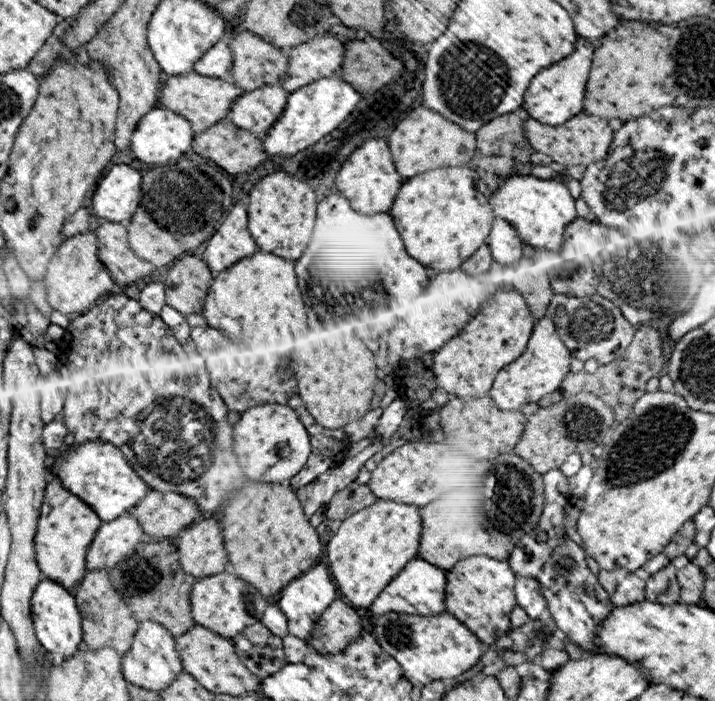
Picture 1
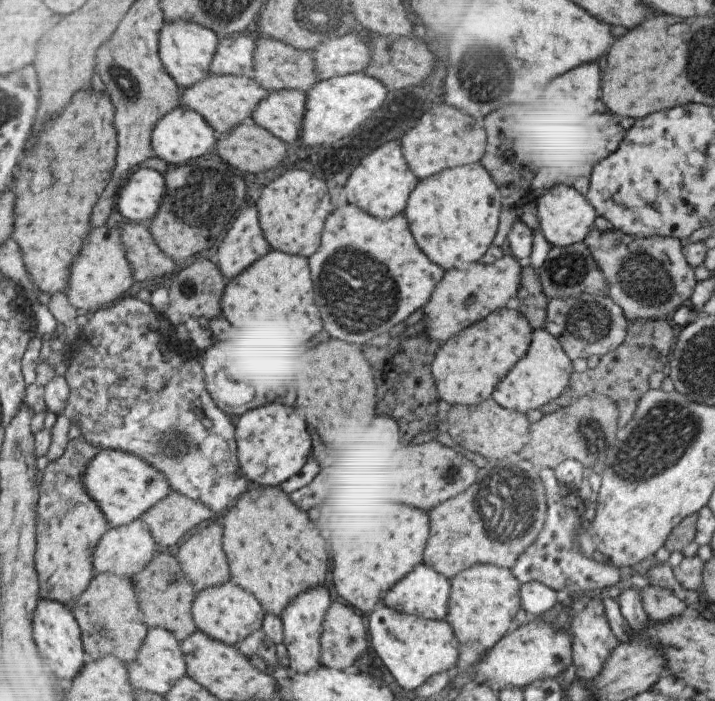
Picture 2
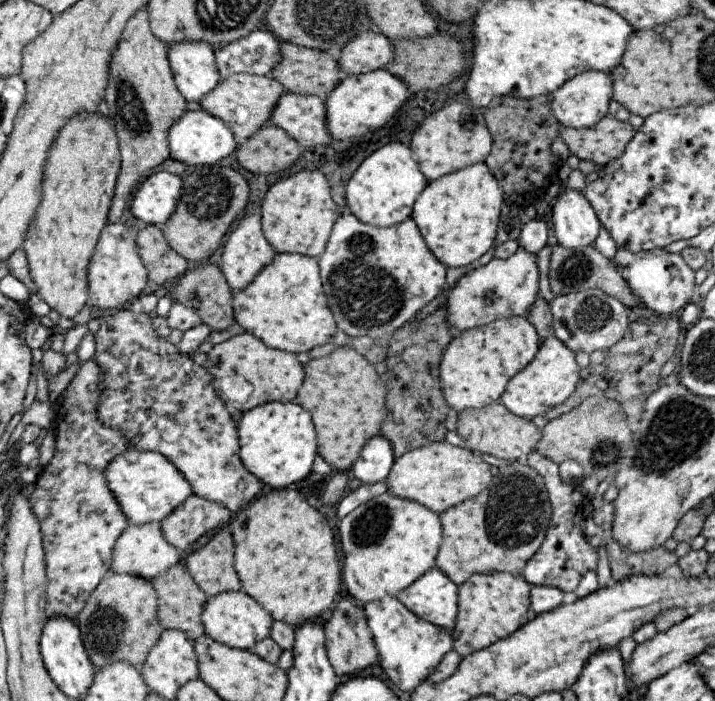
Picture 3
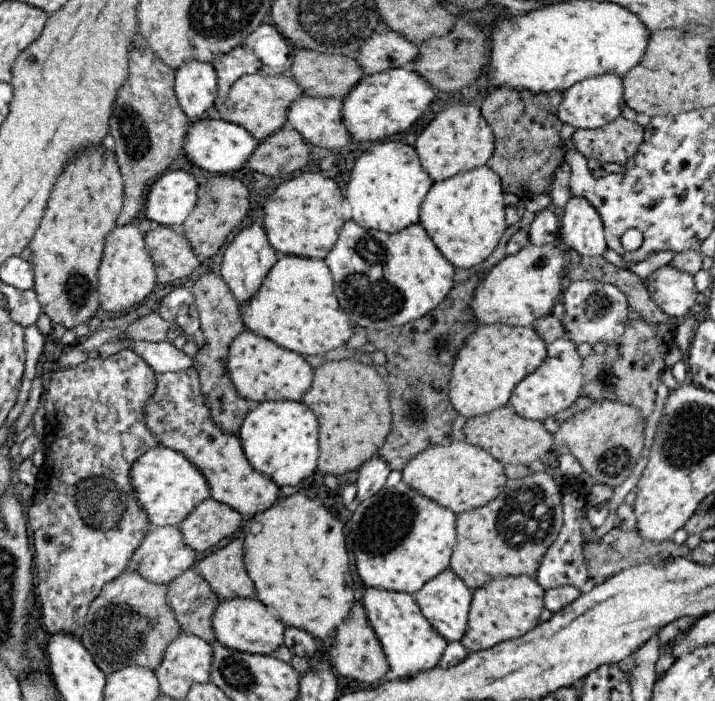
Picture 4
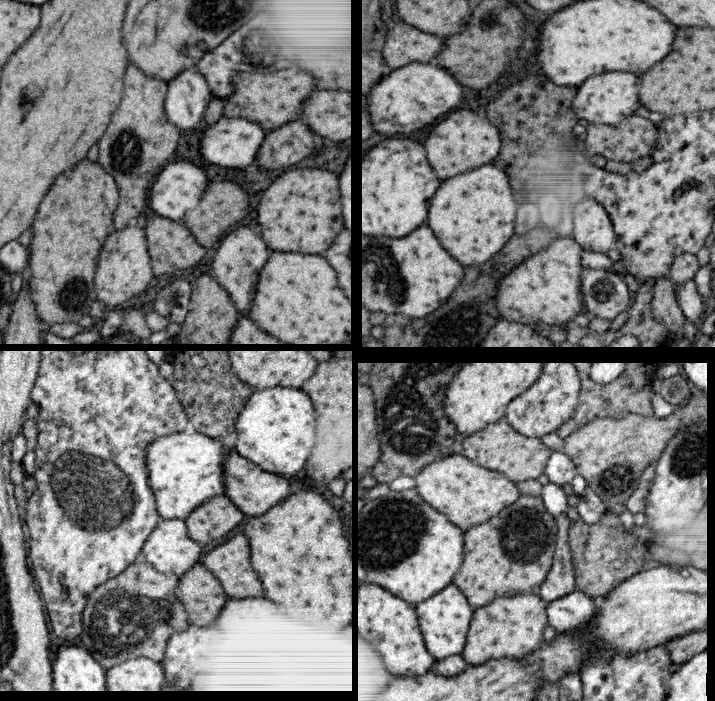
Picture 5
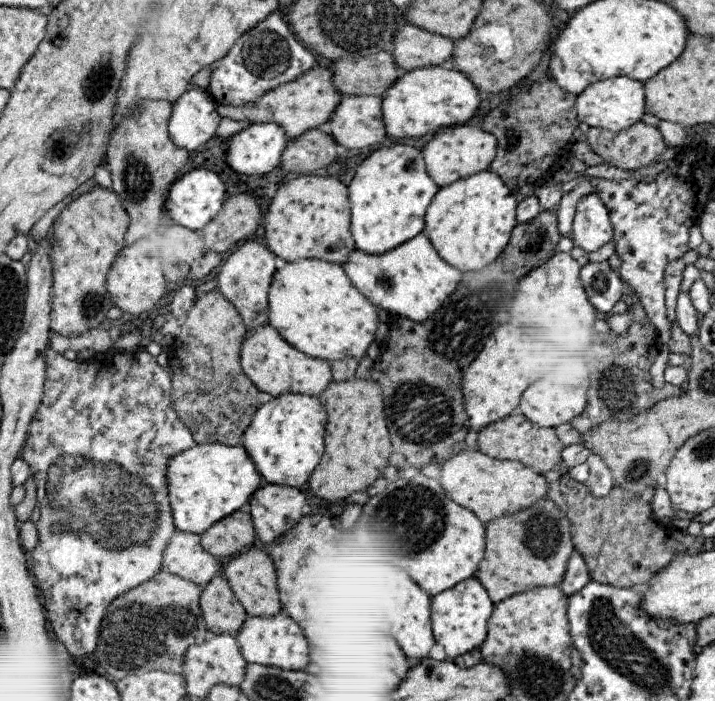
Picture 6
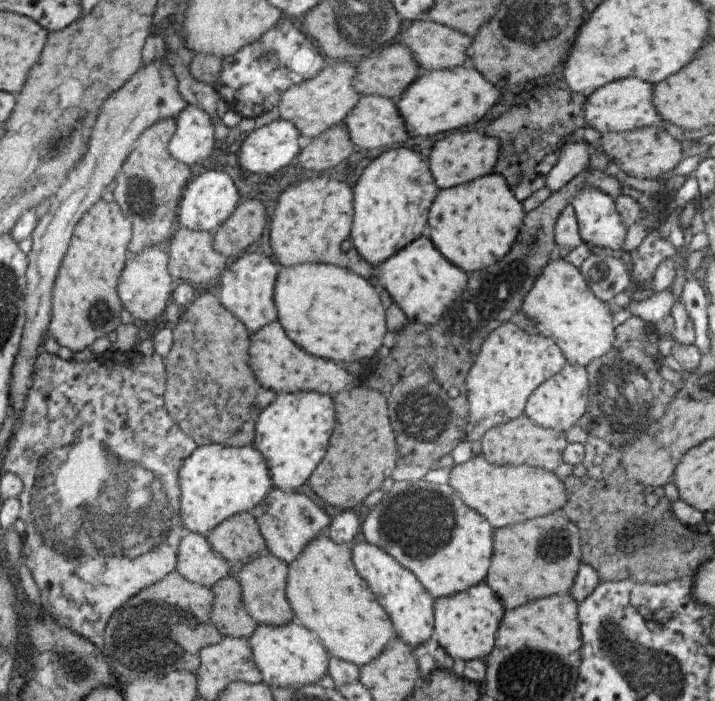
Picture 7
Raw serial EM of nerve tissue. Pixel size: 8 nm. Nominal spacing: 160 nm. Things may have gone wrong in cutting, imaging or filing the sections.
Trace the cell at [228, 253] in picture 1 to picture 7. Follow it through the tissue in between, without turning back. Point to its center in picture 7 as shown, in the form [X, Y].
[246, 286]

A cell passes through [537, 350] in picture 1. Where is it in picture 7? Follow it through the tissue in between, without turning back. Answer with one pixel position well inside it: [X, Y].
[557, 405]

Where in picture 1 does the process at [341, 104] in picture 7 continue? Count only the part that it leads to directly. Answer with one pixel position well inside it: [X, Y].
[202, 101]

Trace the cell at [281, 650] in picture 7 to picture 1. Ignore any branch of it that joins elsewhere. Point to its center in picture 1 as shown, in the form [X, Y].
[224, 603]

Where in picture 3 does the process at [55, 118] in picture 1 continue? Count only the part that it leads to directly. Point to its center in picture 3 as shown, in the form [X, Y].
[81, 169]

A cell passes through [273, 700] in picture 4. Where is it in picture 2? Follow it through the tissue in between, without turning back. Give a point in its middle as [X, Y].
[220, 668]

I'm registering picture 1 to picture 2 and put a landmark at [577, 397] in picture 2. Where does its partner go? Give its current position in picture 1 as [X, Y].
[583, 395]

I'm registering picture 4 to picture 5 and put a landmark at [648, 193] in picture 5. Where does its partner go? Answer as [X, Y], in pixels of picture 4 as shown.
[644, 197]

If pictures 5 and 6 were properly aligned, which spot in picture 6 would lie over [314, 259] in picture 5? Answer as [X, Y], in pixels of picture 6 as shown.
[321, 266]

